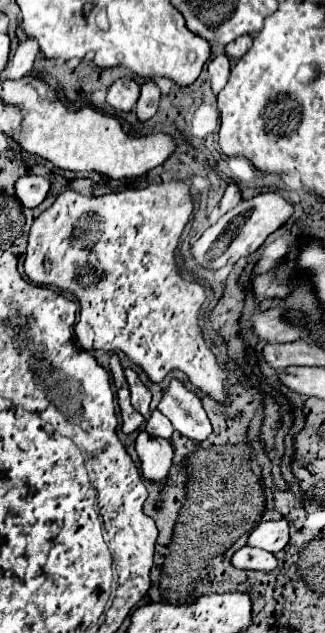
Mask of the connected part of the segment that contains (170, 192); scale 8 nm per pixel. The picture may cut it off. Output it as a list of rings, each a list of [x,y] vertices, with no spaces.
[[[167,181],[145,189],[127,189],[101,197],[83,197],[81,193],[65,191],[33,221],[23,267],[33,283],[51,289],[57,287],[77,299],[81,321],[75,325],[75,335],[85,351],[123,351],[149,375],[151,381],[163,381],[171,369],[181,369],[195,387],[223,403],[223,383],[227,375],[219,367],[213,351],[205,345],[201,327],[197,325],[197,313],[207,299],[207,291],[199,283],[181,279],[173,261],[173,251],[191,211],[193,201],[189,187],[183,181]]]

